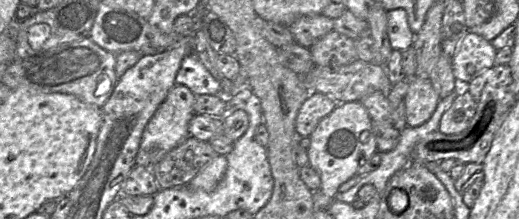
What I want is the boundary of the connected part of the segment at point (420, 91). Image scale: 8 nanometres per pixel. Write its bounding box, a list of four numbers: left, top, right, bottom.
[405,77,439,127]

